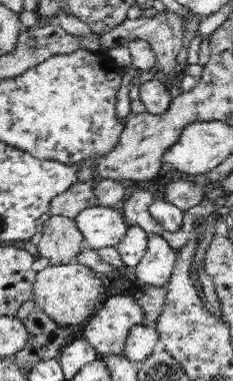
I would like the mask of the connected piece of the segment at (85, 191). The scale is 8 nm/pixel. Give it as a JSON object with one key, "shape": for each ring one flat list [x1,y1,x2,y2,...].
{"shape":[[76,182,65,192,53,198,51,215,75,219,84,209,102,206,99,198,92,192,91,183]]}

